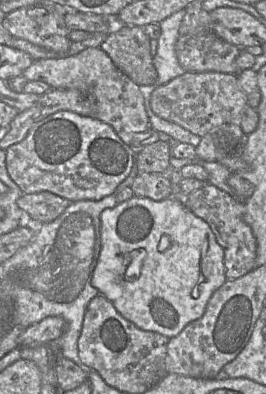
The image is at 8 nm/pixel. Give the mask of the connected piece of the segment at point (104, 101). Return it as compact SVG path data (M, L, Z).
M88 47L75 55L35 60L23 72L28 81L42 81L52 89L79 89L91 92L96 99L95 118L109 124L131 147L135 133L151 128L139 86L122 73L100 47Z

